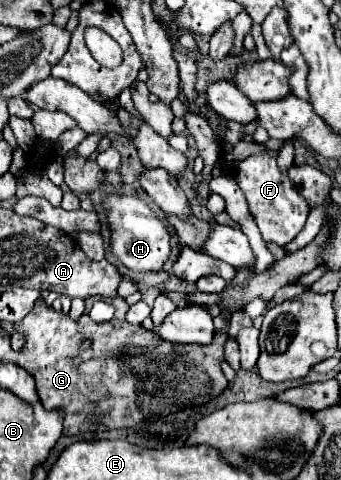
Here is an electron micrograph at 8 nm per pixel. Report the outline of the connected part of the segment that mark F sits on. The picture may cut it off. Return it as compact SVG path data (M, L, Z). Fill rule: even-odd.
M268 150L264 154L252 154L252 156L244 158L242 162L238 162L236 172L240 172L240 190L248 202L252 218L256 220L256 224L260 228L264 242L274 242L278 246L286 246L304 228L310 206L298 194L298 188L288 178L288 172L282 172L278 168L276 156L278 156L276 150Z

